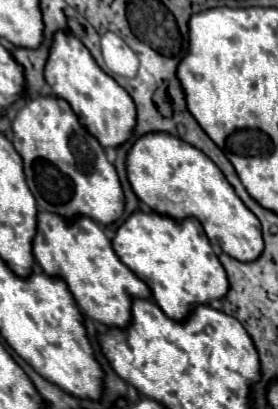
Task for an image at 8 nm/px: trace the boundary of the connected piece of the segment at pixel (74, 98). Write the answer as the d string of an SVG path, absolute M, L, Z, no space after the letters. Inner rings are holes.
M66 29L54 33L44 77L52 87L52 93L70 103L80 123L84 123L84 127L100 141L100 145L118 147L132 135L136 125L136 107L132 97L96 65L90 51L72 31Z

